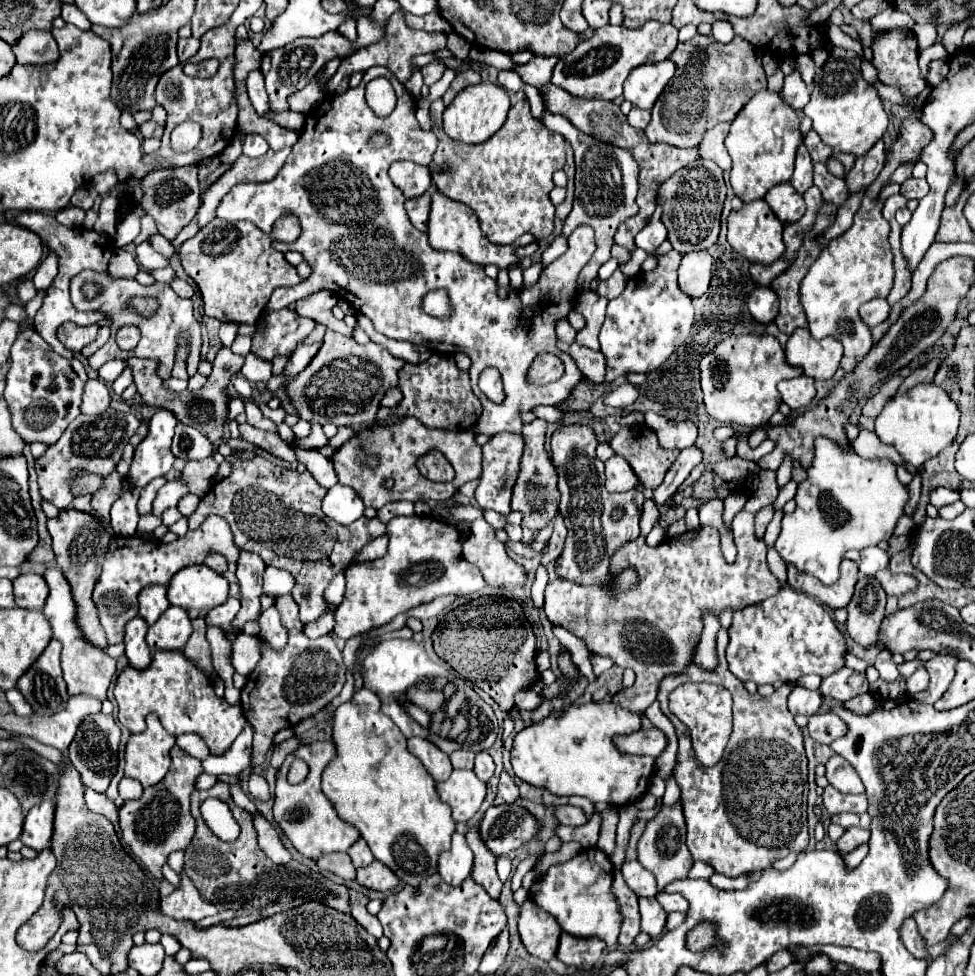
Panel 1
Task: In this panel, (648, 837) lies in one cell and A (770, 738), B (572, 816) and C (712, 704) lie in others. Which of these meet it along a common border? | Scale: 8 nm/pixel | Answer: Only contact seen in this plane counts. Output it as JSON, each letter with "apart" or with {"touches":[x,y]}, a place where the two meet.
{"A":{"touches":[685,830]},"B":"apart","C":"apart"}

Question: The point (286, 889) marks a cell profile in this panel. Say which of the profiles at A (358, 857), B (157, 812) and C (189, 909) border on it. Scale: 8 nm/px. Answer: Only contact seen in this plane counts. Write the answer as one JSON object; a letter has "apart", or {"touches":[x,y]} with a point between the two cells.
{"A":"apart","B":{"touches":[192,818]},"C":{"touches":[198,890]}}

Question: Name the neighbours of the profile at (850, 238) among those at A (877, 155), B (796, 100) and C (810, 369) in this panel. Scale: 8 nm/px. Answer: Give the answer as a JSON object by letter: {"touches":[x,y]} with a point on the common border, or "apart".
{"A":{"touches":[879,170]},"B":"apart","C":{"touches":[827,336]}}

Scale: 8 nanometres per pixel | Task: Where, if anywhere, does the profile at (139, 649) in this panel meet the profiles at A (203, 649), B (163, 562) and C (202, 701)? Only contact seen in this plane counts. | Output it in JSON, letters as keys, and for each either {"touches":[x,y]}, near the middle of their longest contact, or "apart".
{"A":"apart","B":{"touches":[126,625]},"C":{"touches":[143,668]}}

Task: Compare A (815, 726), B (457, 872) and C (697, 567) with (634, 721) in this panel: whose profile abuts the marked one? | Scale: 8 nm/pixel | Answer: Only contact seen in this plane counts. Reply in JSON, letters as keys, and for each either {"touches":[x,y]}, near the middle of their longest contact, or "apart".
{"A":"apart","B":"apart","C":{"touches":[627,707]}}

